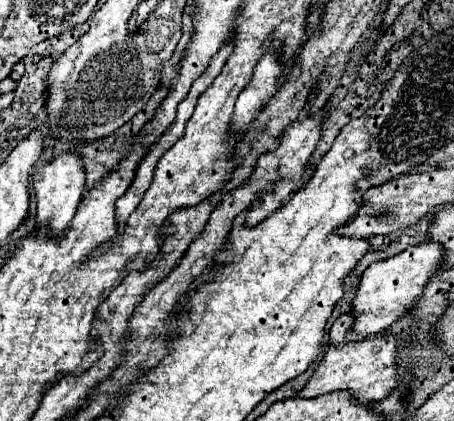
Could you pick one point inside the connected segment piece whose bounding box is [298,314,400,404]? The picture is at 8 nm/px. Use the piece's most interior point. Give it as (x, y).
(366, 369)

